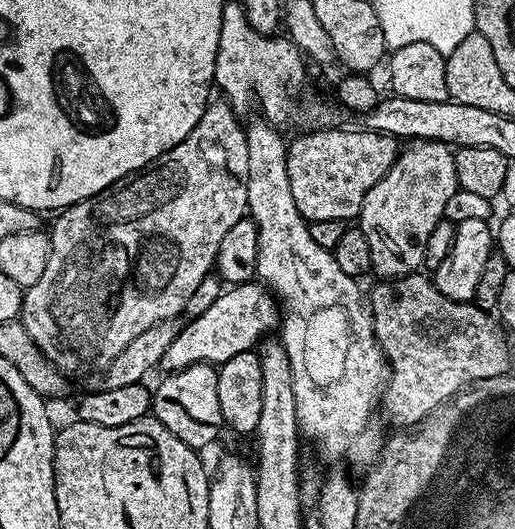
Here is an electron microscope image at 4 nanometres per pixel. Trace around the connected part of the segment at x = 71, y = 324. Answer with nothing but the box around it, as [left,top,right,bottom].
[18,101,248,376]

